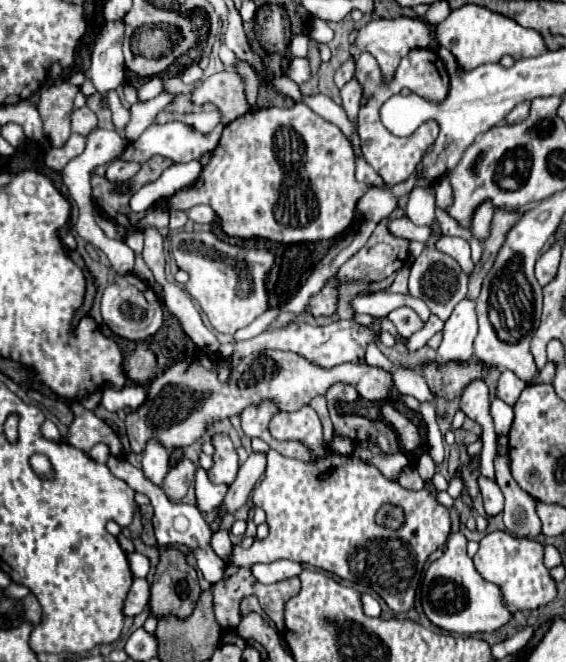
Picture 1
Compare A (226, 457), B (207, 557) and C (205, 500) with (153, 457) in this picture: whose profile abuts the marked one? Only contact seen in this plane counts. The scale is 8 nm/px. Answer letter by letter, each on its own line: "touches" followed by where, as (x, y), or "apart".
A: apart
B: touches (150, 479)
C: apart

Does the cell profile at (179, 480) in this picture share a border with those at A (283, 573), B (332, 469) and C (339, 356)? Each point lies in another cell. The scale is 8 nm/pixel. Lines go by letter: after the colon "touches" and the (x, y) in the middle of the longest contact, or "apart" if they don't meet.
A: apart
B: apart
C: apart

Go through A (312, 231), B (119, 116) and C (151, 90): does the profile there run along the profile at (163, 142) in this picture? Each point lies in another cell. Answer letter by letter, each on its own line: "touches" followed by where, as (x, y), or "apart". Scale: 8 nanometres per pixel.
A: touches (219, 138)
B: apart
C: apart

